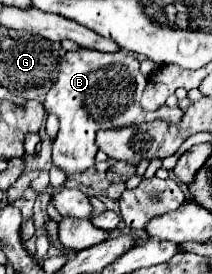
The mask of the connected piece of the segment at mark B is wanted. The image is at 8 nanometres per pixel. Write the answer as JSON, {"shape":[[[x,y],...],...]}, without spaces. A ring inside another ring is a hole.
{"shape":[[[92,49],[68,51],[60,63],[58,79],[48,91],[46,111],[56,113],[60,131],[52,143],[52,163],[58,165],[68,177],[82,173],[94,165],[98,151],[96,133],[110,127],[138,125],[154,119],[178,123],[182,111],[178,107],[160,107],[160,111],[144,111],[140,105],[146,79],[140,73],[140,61],[128,53],[102,53]]]}

